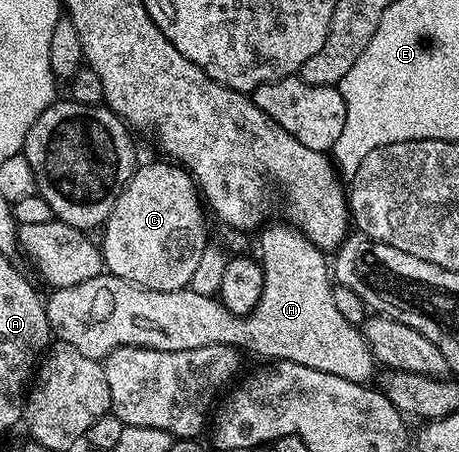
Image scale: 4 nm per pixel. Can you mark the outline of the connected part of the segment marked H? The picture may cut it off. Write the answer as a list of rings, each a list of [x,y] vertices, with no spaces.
[[[286,222],[283,223],[276,227],[264,226],[258,232],[260,241],[267,243],[267,263],[265,262],[261,301],[257,301],[257,305],[248,315],[229,313],[229,309],[225,309],[218,298],[207,298],[188,289],[154,291],[116,275],[104,273],[89,277],[89,281],[81,281],[81,285],[56,287],[50,292],[51,296],[46,296],[45,306],[51,334],[58,342],[73,345],[77,353],[85,353],[85,357],[100,361],[118,347],[180,351],[201,349],[205,345],[225,345],[244,352],[252,351],[255,355],[264,355],[264,360],[267,361],[293,361],[297,365],[309,365],[309,369],[317,369],[321,373],[333,373],[333,377],[345,377],[345,381],[370,384],[377,370],[375,355],[365,341],[362,330],[356,324],[345,321],[333,302],[333,275],[329,270],[328,256],[317,245],[309,242],[300,231]]]

